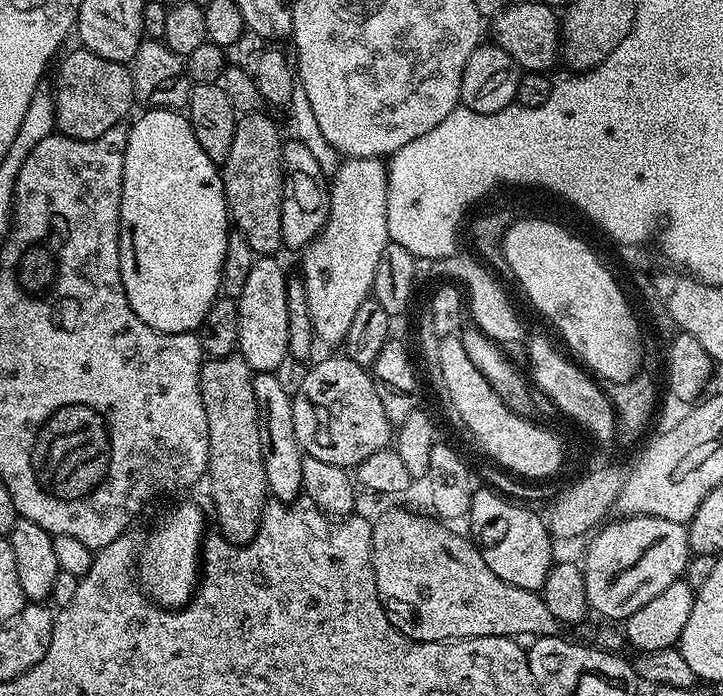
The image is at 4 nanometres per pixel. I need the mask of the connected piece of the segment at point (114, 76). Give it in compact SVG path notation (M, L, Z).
M76 46L56 72L54 99L59 135L75 140L93 140L121 123L124 115L134 108L132 73L123 64L102 58L83 46Z

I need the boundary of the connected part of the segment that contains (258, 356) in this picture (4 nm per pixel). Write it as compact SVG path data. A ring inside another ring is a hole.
M275 255L257 258L250 266L246 286L238 297L240 317L238 318L238 352L252 367L253 373L275 372L288 355L288 331L286 330L286 286L289 277L276 261Z

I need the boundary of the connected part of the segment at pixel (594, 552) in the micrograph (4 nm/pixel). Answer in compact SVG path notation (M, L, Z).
M626 516L616 518L613 524L607 524L591 537L593 540L588 544L588 553L582 559L584 585L588 605L595 615L597 612L598 615L605 616L608 619L605 621L608 622L623 622L634 614L634 610L642 610L642 606L646 606L650 598L662 594L666 586L685 575L690 559L688 529L678 522L670 522L657 516Z

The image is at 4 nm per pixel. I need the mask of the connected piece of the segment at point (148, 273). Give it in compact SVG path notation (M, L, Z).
M149 108L141 111L136 121L131 121L128 129L128 145L124 159L122 174L122 202L120 203L120 273L122 286L126 290L126 298L130 298L130 306L146 326L159 332L196 332L206 318L210 306L221 295L220 279L222 278L222 258L226 258L226 242L230 235L230 217L228 203L224 197L224 177L221 169L198 146L198 138L194 138L192 124L183 111L170 108Z

